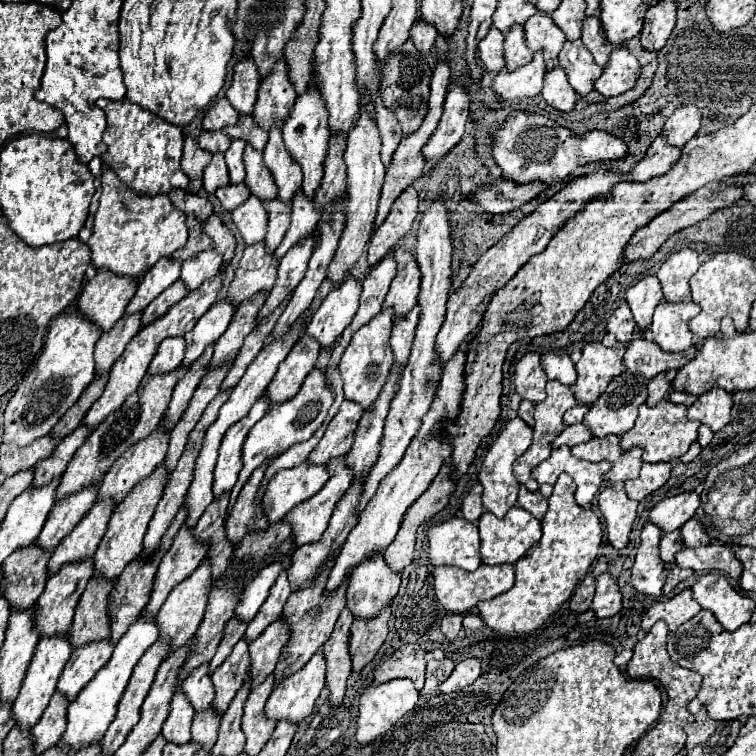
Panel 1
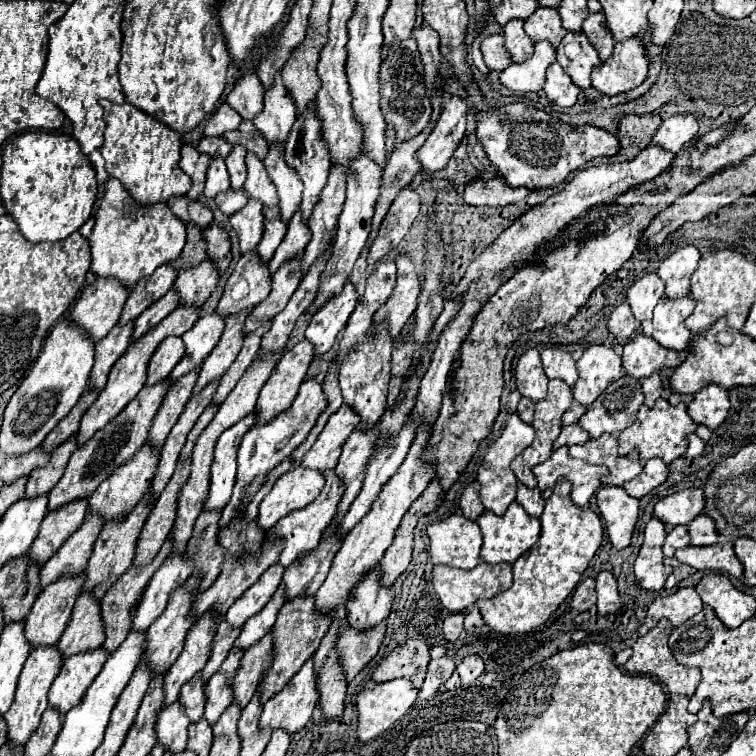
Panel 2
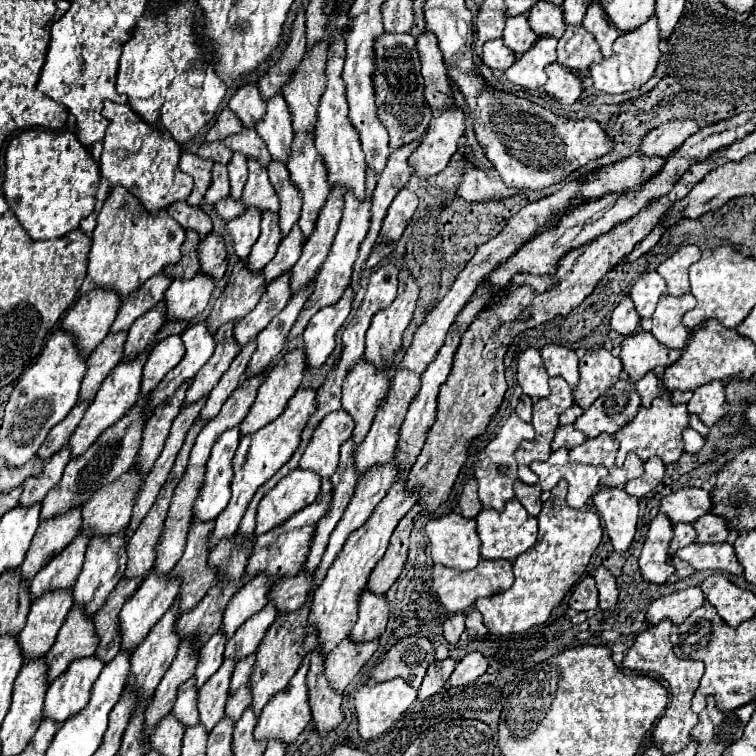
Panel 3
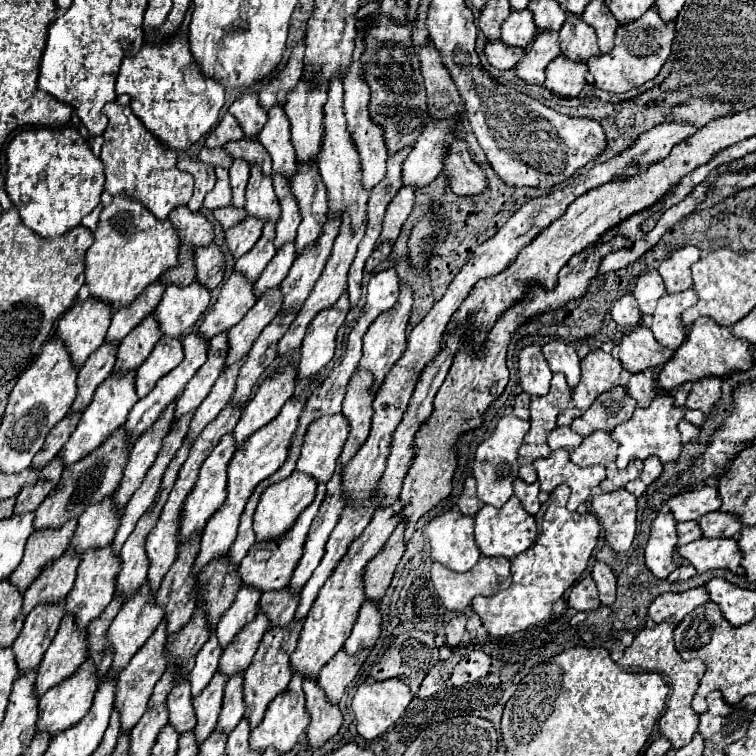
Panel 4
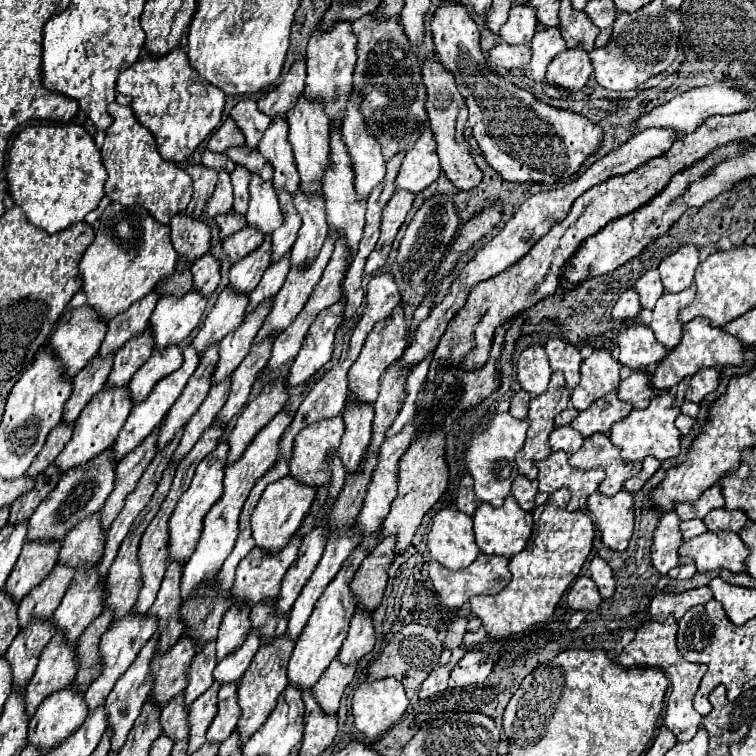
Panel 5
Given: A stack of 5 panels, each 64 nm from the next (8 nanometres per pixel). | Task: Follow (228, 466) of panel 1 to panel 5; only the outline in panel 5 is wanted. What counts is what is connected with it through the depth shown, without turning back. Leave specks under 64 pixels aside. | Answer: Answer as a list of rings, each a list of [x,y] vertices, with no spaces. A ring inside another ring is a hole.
[[[222,440],[196,468],[194,480],[190,484],[190,488],[182,494],[182,498],[178,500],[176,510],[170,516],[170,560],[178,560],[184,562],[188,560],[188,556],[192,556],[192,548],[196,548],[196,540],[200,538],[200,528],[202,528],[202,520],[208,514],[208,510],[212,508],[212,504],[216,504],[216,500],[220,500],[222,496],[222,488],[224,488],[224,466],[226,466],[226,456],[228,456],[228,442]]]

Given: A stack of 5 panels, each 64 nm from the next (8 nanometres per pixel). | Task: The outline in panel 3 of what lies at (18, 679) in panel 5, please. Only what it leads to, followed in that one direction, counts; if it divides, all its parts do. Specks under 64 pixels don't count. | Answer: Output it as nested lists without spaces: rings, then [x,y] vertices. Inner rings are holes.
[[[72,588],[46,592],[32,602],[26,626],[18,634],[26,660],[44,656],[52,648],[56,634],[72,606]]]

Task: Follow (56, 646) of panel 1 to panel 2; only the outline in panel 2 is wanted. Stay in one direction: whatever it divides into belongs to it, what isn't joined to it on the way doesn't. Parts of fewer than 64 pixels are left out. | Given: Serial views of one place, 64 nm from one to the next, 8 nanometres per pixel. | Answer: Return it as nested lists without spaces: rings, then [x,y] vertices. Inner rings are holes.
[[[38,646],[30,652],[24,670],[20,674],[18,680],[18,690],[16,690],[16,698],[14,704],[10,706],[10,710],[4,714],[6,724],[8,724],[8,740],[18,744],[26,744],[30,734],[38,728],[40,724],[40,716],[48,706],[48,688],[52,686],[52,680],[56,678],[56,672],[62,668],[62,654],[58,650],[58,646]]]

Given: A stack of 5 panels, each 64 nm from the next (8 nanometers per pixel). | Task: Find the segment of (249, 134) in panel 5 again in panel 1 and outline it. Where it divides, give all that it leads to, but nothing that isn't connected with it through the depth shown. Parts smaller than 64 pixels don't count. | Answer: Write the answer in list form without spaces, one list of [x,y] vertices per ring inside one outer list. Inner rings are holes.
[[[252,56],[242,58],[240,62],[234,64],[234,78],[230,88],[226,90],[226,98],[240,114],[252,114],[258,86],[260,86],[260,74]]]

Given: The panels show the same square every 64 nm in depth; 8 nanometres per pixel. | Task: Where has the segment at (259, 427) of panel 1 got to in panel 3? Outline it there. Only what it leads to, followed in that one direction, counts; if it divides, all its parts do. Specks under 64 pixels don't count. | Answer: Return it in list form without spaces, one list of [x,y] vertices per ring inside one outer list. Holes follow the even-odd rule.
[[[306,388],[306,390],[298,390],[294,394],[294,398],[288,402],[288,408],[268,426],[256,430],[254,434],[242,436],[240,446],[236,450],[234,456],[234,480],[232,480],[232,498],[228,502],[228,506],[218,514],[216,518],[216,526],[210,534],[210,546],[216,546],[222,538],[230,538],[236,534],[240,520],[252,500],[252,496],[256,494],[256,490],[268,482],[276,470],[280,466],[286,464],[286,460],[294,454],[294,450],[300,444],[300,432],[304,430],[304,424],[308,424],[308,416],[312,416],[312,412],[316,412],[316,390]]]

